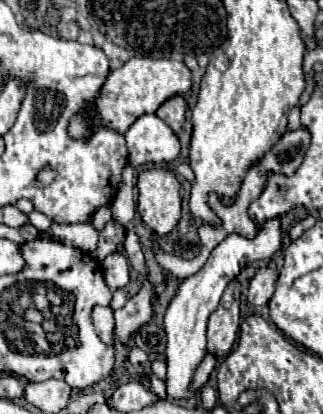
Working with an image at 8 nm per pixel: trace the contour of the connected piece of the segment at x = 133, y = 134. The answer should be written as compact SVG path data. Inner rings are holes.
M142 115L126 131L128 161L132 167L164 165L178 157L180 143L174 131L156 115Z

